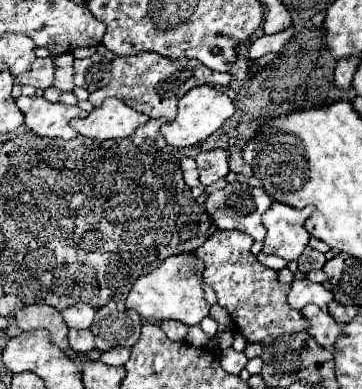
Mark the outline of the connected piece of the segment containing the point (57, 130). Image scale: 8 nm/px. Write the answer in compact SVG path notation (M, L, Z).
M19 96L17 108L25 114L25 124L33 134L63 140L71 140L77 136L77 132L69 126L71 118L87 116L87 112L83 112L79 106L47 102L41 96Z

